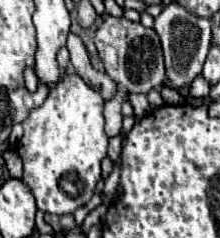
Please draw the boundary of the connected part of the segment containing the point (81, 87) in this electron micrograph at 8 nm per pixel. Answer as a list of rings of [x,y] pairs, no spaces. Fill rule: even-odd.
[[[75,72],[63,76],[63,80],[49,92],[47,100],[31,110],[29,118],[23,122],[23,138],[17,144],[17,154],[23,160],[23,182],[35,196],[37,208],[51,214],[73,214],[77,208],[85,206],[97,182],[101,180],[101,160],[107,156],[109,138],[103,132],[103,98],[93,88],[89,88],[83,78]]]

